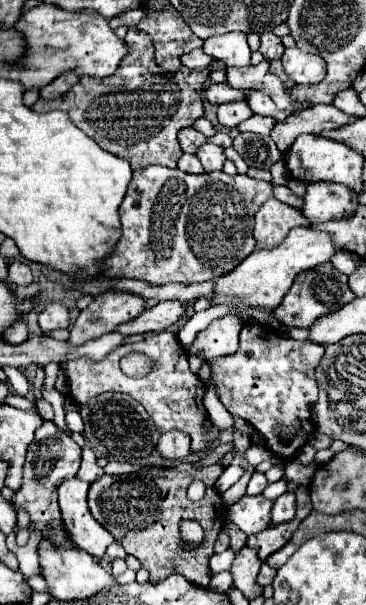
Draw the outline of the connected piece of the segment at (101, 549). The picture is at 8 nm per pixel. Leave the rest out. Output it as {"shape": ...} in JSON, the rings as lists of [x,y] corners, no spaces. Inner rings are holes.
{"shape":[[[77,477],[67,479],[59,487],[59,507],[65,533],[69,533],[75,547],[87,551],[95,559],[103,559],[105,551],[115,539],[101,527],[87,509],[89,483]]]}

